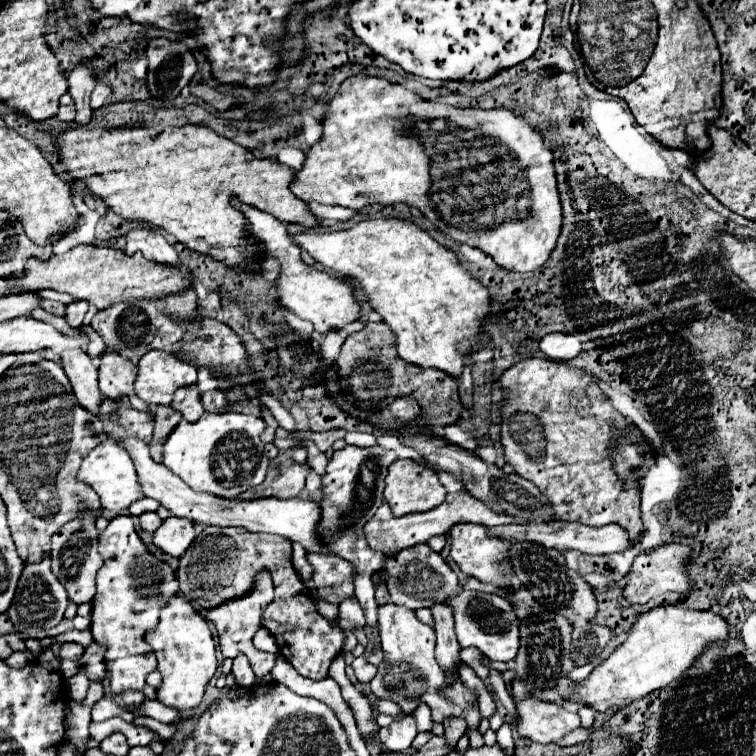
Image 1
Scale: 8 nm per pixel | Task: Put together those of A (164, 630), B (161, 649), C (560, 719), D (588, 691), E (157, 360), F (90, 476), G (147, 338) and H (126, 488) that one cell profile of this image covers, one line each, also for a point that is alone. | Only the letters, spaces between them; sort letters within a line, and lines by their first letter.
A B
C
D
E
F H
G

